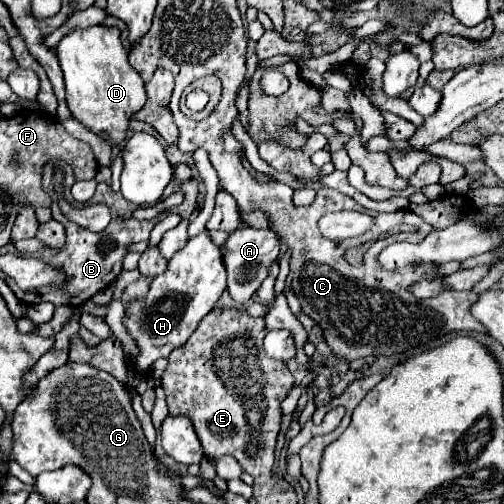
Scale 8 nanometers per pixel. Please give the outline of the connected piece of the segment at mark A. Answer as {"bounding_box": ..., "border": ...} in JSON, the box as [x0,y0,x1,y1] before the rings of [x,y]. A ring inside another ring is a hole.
{"bounding_box":[221,227,281,307],"border":[[[245,227],[229,235],[229,239],[221,245],[221,253],[225,259],[225,269],[229,273],[229,293],[235,305],[243,307],[243,303],[247,303],[253,297],[253,293],[263,283],[263,279],[269,275],[269,265],[279,259],[281,249],[279,249],[279,239],[271,229],[261,231],[261,229]]]}

